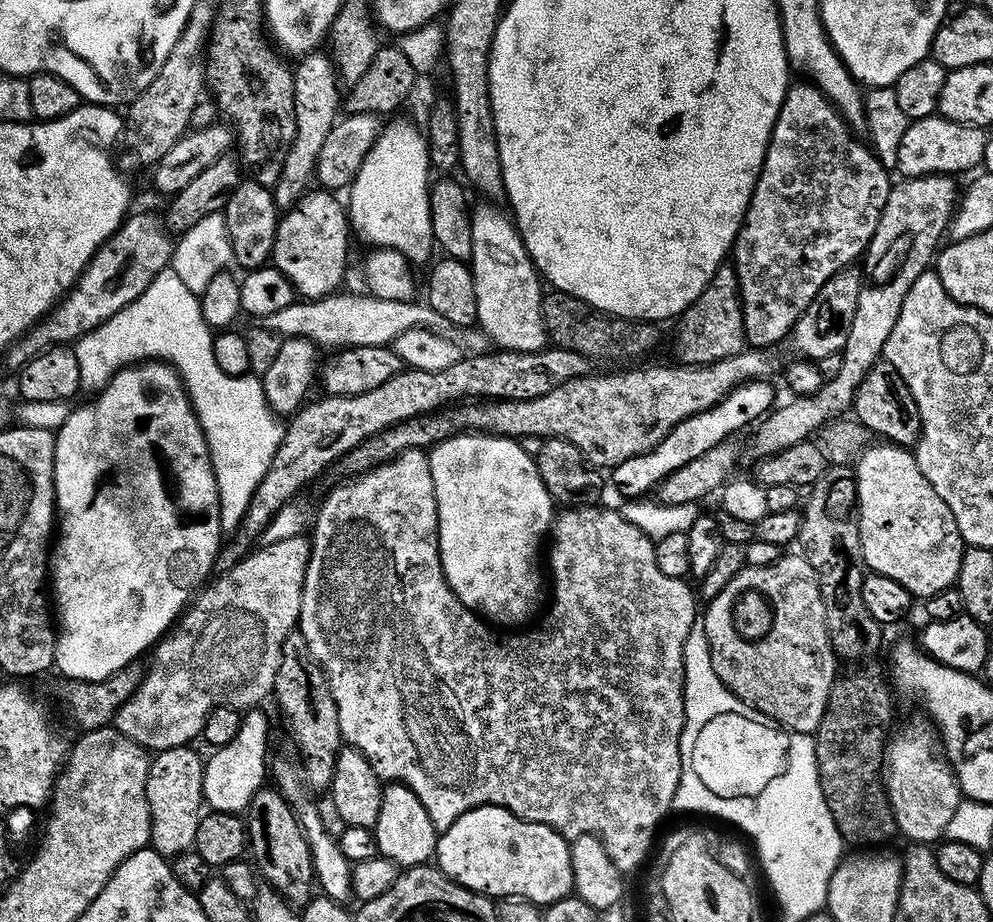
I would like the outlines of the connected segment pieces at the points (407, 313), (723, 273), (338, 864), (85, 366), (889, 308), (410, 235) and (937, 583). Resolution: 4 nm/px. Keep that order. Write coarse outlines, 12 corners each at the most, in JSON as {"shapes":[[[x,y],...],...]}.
{"shapes":[[[337,291],[261,317],[321,349],[392,346],[450,322],[419,299]],[[725,262],[678,317],[676,356],[713,364],[746,347]],[[295,763],[271,779],[298,818],[323,895],[348,902],[352,865],[326,832]],[[169,266],[76,341],[80,387],[175,368],[239,529],[285,425]],[[905,177],[862,257],[838,376],[773,407],[752,452],[773,456],[851,409],[902,302],[931,267],[960,194]],[[385,123],[346,195],[351,231],[414,266],[428,240],[425,133]],[[899,444],[854,471],[865,569],[913,598],[953,587],[966,545]]]}

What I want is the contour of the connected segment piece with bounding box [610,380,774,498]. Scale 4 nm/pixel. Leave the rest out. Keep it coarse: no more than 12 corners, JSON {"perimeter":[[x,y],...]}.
{"perimeter":[[768,380],[738,385],[678,422],[654,450],[611,469],[621,497],[647,497],[671,472],[774,404]]}

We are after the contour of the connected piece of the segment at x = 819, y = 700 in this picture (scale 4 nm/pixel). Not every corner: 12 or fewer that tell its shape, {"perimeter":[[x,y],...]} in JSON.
{"perimeter":[[803,555],[741,567],[702,612],[743,704],[815,733],[838,677]]}

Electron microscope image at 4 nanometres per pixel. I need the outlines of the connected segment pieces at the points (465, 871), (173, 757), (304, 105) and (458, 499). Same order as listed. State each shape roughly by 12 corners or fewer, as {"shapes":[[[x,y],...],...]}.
{"shapes":[[[487,804],[436,837],[435,867],[489,898],[572,891],[569,841]],[[188,744],[148,761],[150,846],[192,848],[206,808],[205,757]],[[331,55],[294,68],[296,133],[271,185],[293,208],[316,180],[318,154],[342,108]],[[515,439],[428,452],[440,561],[467,608],[528,622],[554,501]]]}

